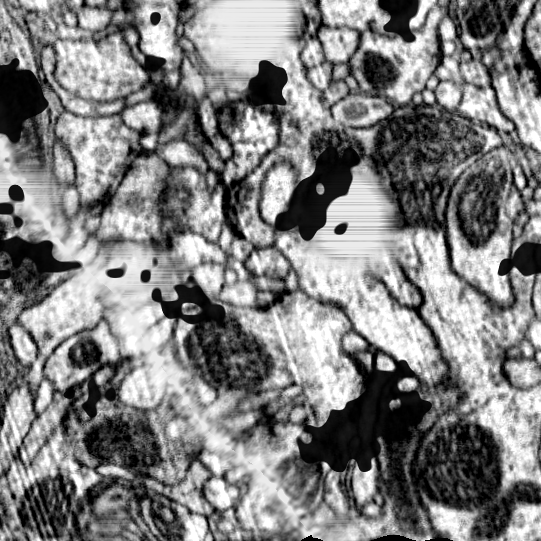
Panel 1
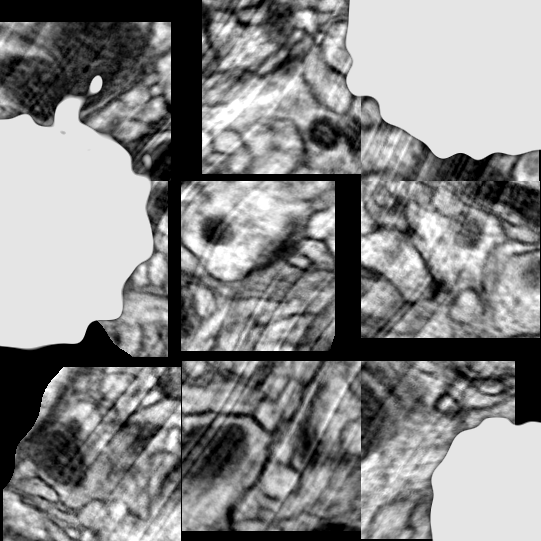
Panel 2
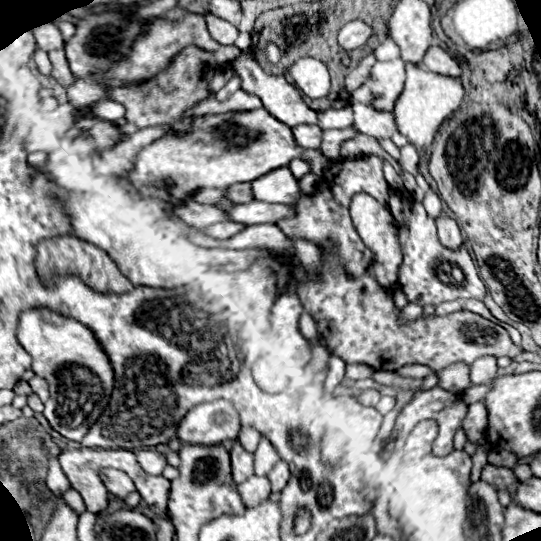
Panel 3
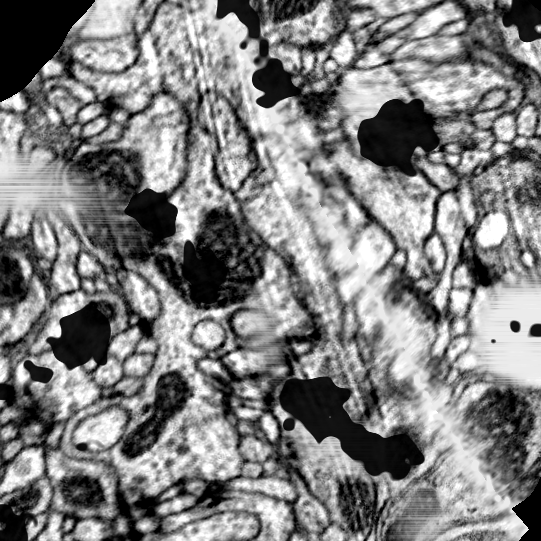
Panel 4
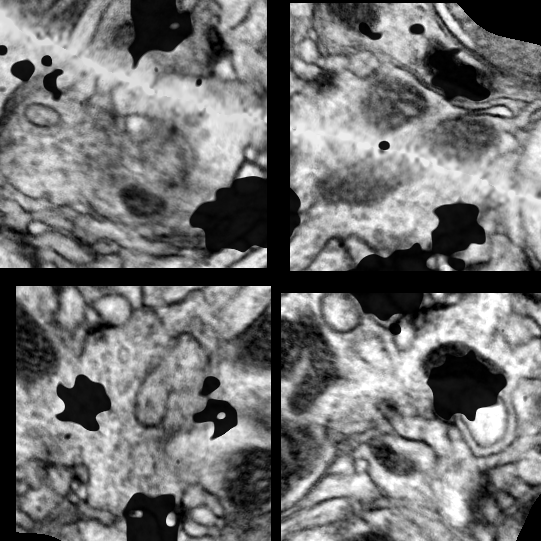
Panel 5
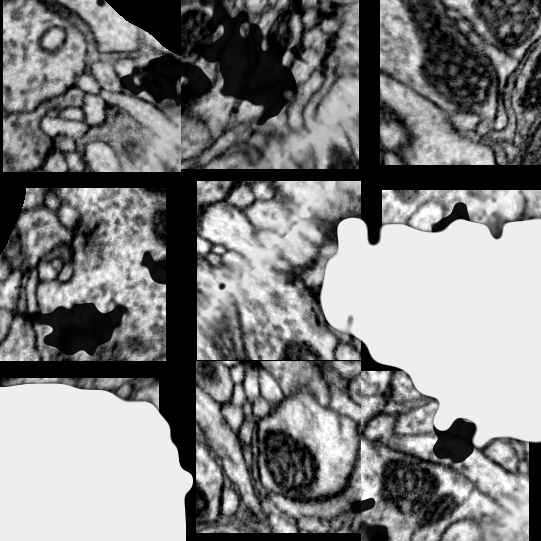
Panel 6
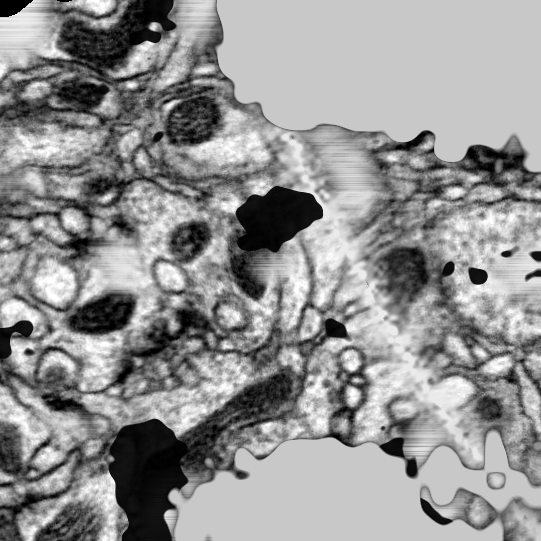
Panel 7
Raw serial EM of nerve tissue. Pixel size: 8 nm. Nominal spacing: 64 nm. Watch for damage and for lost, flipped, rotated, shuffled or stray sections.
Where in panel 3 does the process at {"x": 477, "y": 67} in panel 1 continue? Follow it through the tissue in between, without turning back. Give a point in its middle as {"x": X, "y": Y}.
{"x": 117, "y": 483}

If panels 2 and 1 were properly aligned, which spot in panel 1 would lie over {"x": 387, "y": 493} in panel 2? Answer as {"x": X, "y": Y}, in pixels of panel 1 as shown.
{"x": 505, "y": 389}

